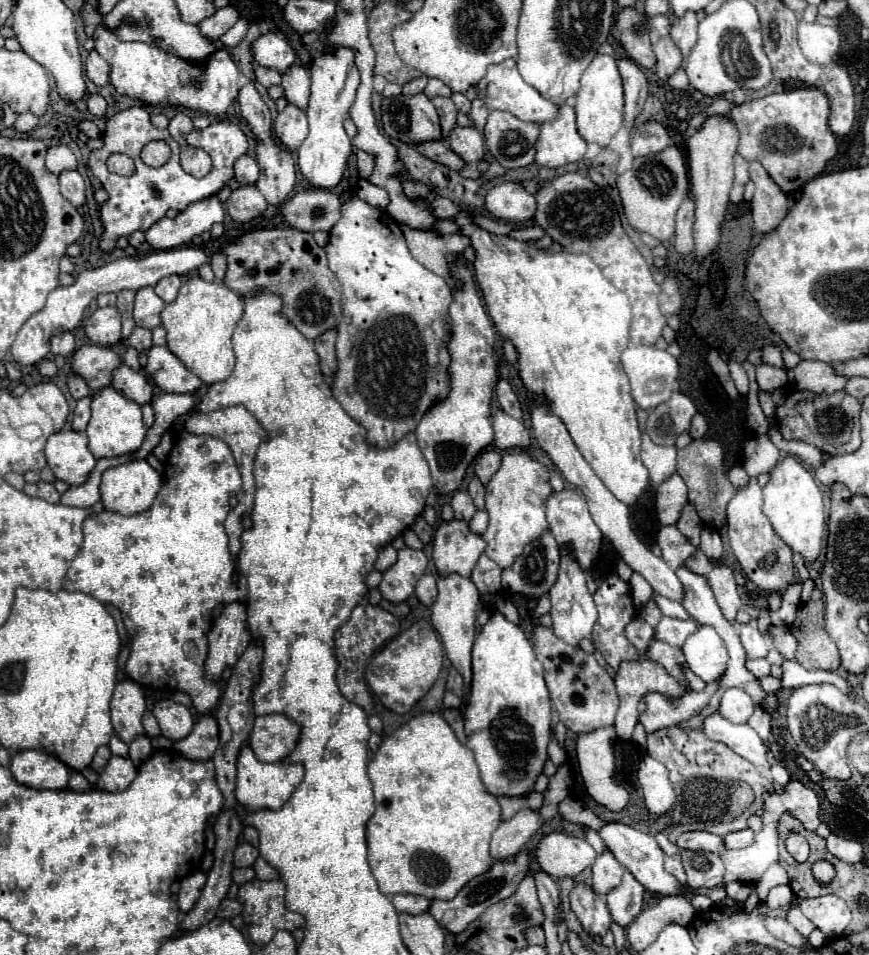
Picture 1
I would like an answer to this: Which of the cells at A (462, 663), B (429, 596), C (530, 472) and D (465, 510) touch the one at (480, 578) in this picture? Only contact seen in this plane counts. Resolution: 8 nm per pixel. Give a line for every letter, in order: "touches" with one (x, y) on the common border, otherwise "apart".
A: touches (475, 586)
B: apart
C: touches (493, 560)
D: apart

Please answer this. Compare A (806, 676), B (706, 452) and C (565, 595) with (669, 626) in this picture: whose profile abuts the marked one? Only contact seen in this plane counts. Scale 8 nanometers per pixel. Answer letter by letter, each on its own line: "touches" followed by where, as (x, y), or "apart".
A: apart
B: apart
C: apart

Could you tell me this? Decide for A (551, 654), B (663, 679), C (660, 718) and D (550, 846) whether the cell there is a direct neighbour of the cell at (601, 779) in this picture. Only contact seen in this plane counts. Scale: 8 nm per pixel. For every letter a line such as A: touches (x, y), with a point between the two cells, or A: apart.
A: touches (595, 729)
B: touches (615, 731)
C: apart
D: apart

